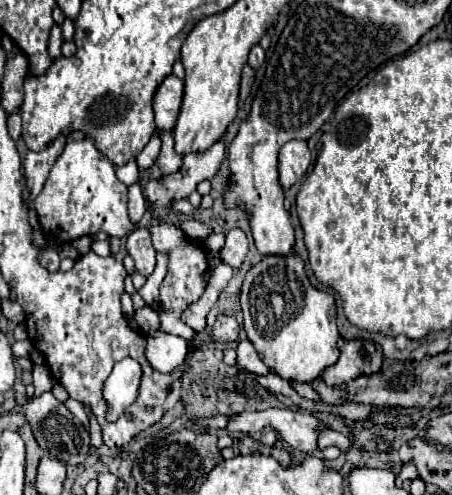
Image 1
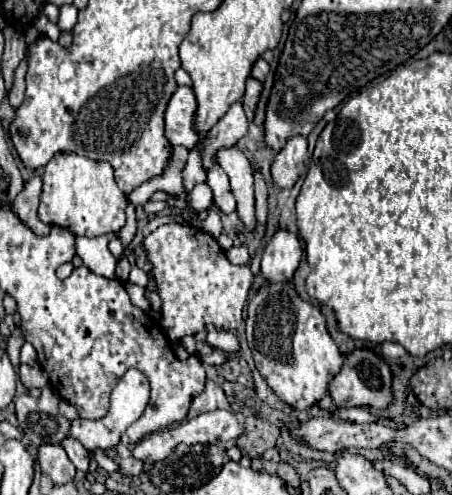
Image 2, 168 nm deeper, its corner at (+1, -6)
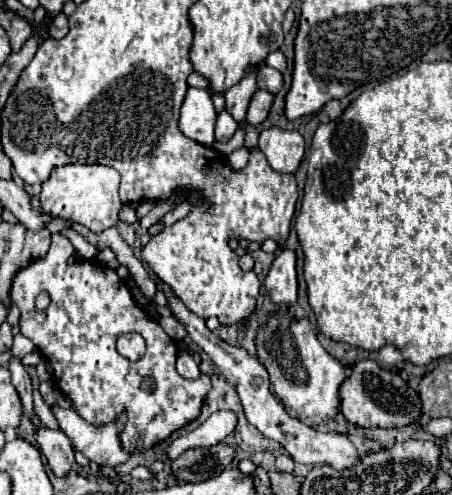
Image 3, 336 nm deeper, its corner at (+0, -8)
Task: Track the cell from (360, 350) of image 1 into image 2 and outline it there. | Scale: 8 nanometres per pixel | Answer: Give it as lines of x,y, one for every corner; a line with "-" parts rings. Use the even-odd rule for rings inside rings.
354,350
346,356
342,370
332,378
328,392
334,400
334,404
340,408
350,408
350,406
372,406
372,408
386,408
392,400
392,374
384,358
374,354
372,350

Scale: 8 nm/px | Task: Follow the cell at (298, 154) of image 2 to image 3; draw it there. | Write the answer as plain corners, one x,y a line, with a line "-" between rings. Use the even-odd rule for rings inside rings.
273,126
259,134
259,150
267,156
275,172
293,174
301,164
305,142
297,130
283,130

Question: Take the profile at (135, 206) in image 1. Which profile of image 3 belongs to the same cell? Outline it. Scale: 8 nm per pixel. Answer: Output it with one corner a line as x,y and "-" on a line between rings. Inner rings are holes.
189,88
185,102
181,106
181,118
179,118
179,128
181,132
197,140
199,144
211,146
215,142
213,128
217,120
217,110
213,106
211,94
205,88

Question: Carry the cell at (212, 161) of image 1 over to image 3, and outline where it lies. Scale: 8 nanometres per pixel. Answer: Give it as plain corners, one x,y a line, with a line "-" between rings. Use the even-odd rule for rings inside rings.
257,64
257,66
249,66
245,76
241,78
241,82
237,82
235,86
231,86
227,92
225,92
225,108
231,112
231,116
241,122
245,120
245,112
247,112
247,106
251,102
251,96
255,94
257,90
257,72
263,64

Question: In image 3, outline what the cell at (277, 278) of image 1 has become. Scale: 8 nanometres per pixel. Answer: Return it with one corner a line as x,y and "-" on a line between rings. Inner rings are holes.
285,312
273,314
257,336
257,356
261,356
261,364
271,376
273,394
289,416
309,426
321,426
337,416
339,386
347,378
345,366
319,344
309,320
289,320

